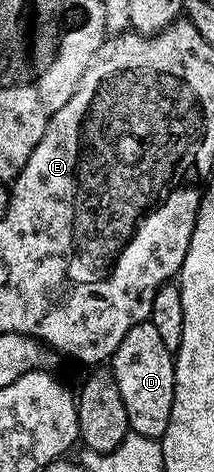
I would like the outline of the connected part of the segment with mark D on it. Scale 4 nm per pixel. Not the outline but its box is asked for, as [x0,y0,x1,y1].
[110,320,176,438]

